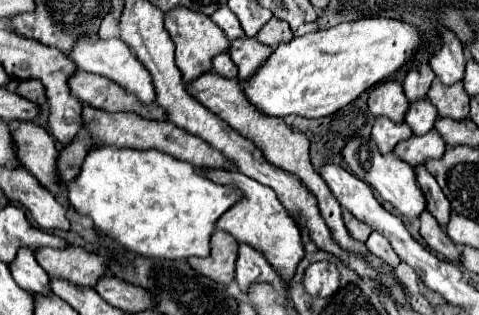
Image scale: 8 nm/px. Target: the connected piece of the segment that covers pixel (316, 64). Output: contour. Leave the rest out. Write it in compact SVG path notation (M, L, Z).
M360 18L280 44L246 82L240 80L238 84L248 102L262 110L262 114L278 118L288 114L322 118L344 108L364 90L394 74L412 58L418 46L418 30L402 20Z

